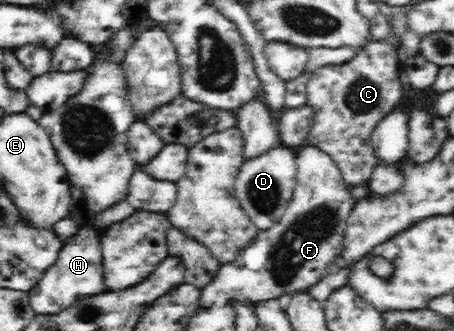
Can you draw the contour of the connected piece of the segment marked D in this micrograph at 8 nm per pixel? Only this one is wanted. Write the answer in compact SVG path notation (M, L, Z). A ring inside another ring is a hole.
M281 143L243 162L236 178L234 196L238 197L241 208L260 231L273 228L280 216L283 216L293 196L297 180L296 168L296 149Z

